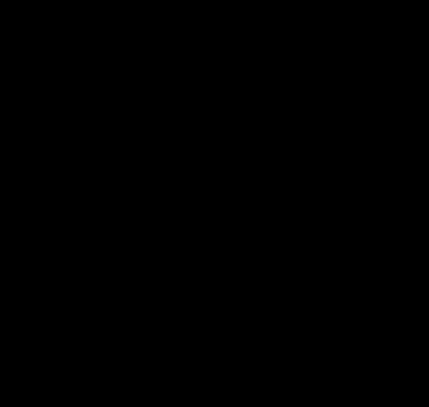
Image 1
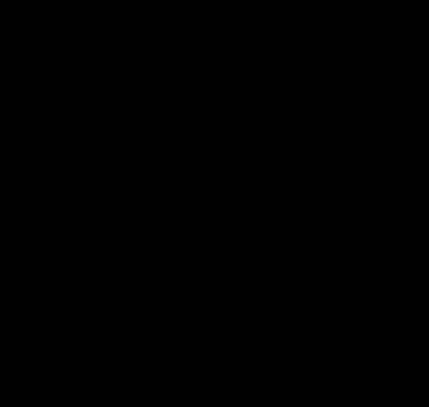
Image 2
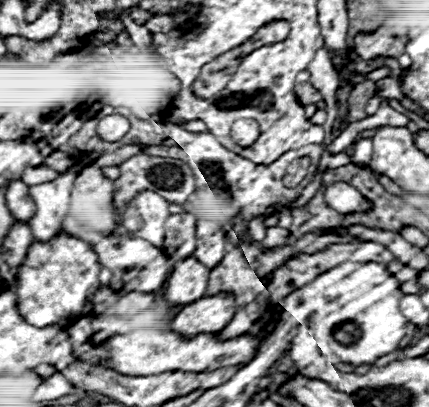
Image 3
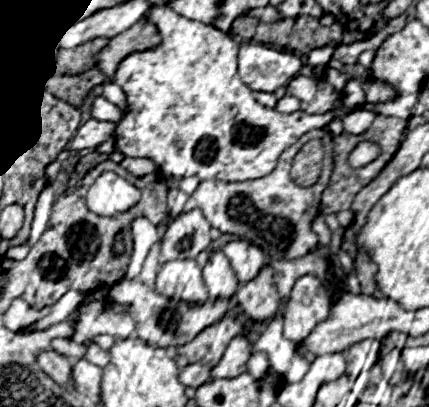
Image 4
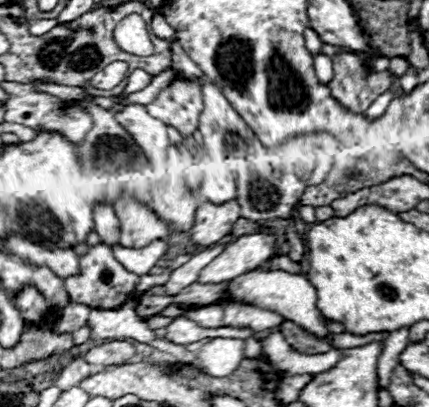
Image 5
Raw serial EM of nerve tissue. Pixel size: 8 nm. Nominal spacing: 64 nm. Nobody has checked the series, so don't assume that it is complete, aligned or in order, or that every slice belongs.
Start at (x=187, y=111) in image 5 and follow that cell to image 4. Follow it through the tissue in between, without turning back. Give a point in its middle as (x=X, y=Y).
(x=191, y=233)

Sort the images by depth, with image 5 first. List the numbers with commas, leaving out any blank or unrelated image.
5, 4, 3

